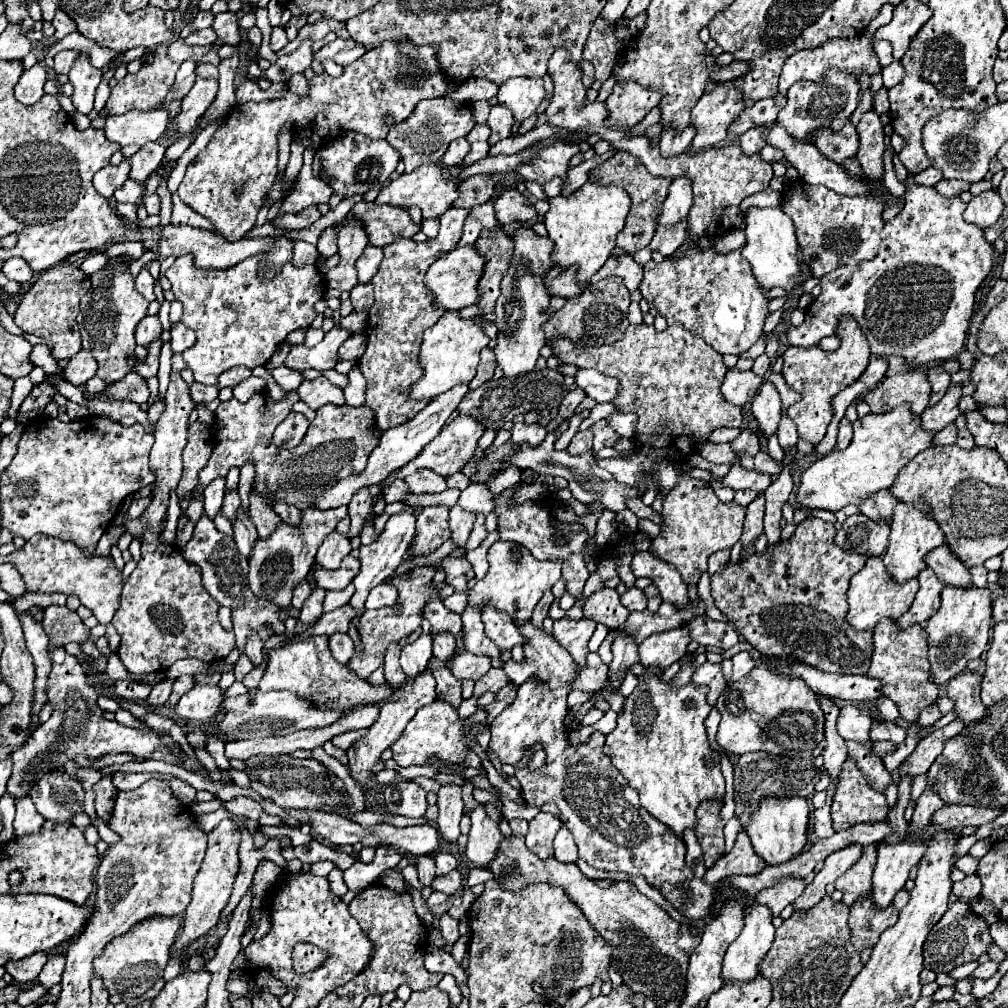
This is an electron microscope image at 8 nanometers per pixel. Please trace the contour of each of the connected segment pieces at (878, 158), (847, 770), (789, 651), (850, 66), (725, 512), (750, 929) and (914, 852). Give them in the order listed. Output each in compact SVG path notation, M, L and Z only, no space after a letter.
M874 110L866 112L856 126L860 136L860 150L856 154L864 174L870 180L884 180L884 126Z
M852 758L846 760L840 774L840 784L832 800L834 830L848 830L862 822L880 822L888 814L886 796L874 792L864 780Z
M810 516L796 526L796 532L788 542L778 542L774 550L768 548L764 554L746 554L736 566L732 562L726 564L726 568L710 580L712 596L740 636L760 654L794 656L800 662L832 674L866 674L874 652L872 632L858 632L846 622L846 590L850 578L864 566L866 558L838 548L834 544L834 536L834 524Z
M862 34L862 36L854 36L854 38L836 38L836 40L828 40L826 44L818 46L818 48L812 48L812 50L800 50L800 52L794 52L792 58L788 58L784 62L784 70L780 74L780 94L786 94L788 88L794 84L794 82L800 82L800 80L810 80L810 82L822 82L824 80L824 74L828 70L842 70L842 72L848 72L852 74L854 78L860 78L862 74L868 74L868 76L874 76L874 74L882 74L882 66L878 62L878 56L874 52L874 38L868 36L868 34Z
M684 476L664 500L662 534L652 540L650 550L660 560L672 564L686 584L698 584L698 578L706 572L708 556L732 548L740 540L744 512L746 508L736 502L720 502L714 490L706 488L700 480Z
M750 902L744 904L744 928L724 956L720 974L724 984L752 982L760 974L760 960L764 960L774 940L776 928L772 926L770 910L766 906L746 908Z
M902 840L900 844L878 846L878 862L872 874L872 902L878 910L892 904L898 890L904 888L908 872L924 854L924 844L916 840Z

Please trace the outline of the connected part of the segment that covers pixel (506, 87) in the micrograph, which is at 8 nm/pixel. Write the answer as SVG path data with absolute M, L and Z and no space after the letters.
M512 78L498 88L498 104L510 108L518 124L528 120L544 98L542 78Z

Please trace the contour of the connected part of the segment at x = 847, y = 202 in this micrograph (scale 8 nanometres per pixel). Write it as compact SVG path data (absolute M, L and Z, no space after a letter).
M792 180L784 184L782 190L782 210L792 218L794 226L796 226L796 236L798 236L798 246L802 252L802 262L810 266L814 276L824 276L832 270L836 270L838 266L854 266L862 260L872 260L878 252L878 244L880 244L880 230L884 228L884 220L882 220L882 210L884 210L884 202L878 196L842 196L836 194L824 186L812 186L806 184L804 180Z

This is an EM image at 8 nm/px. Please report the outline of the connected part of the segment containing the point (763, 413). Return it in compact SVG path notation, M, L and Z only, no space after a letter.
M764 382L758 390L758 394L752 400L752 414L758 422L760 434L764 440L768 440L770 436L776 434L778 422L782 418L782 404L780 404L780 396L774 388L772 382Z

